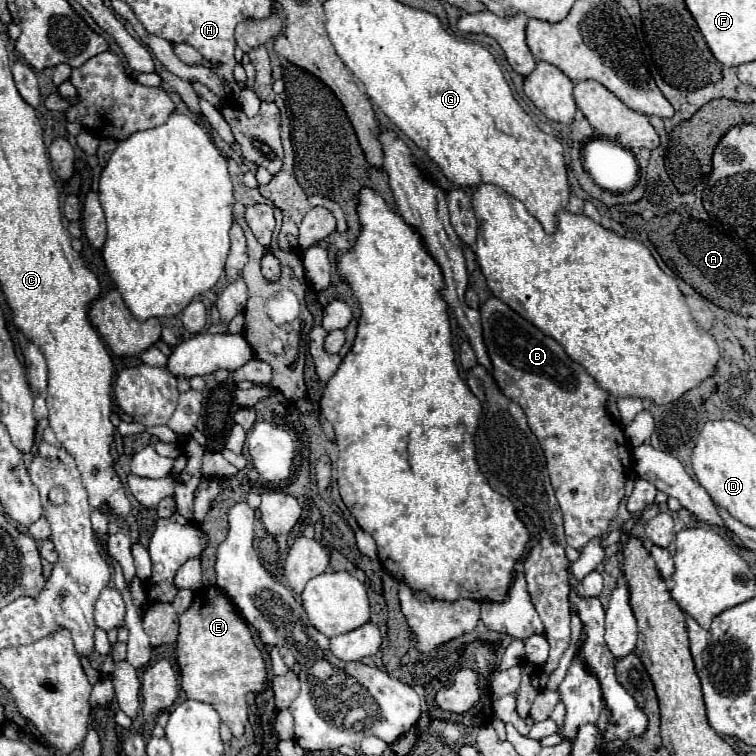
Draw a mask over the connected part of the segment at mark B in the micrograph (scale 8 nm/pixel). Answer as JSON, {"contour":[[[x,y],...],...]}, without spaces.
{"contour":[[[489,298],[479,312],[495,382],[509,400],[525,410],[529,428],[547,458],[551,486],[563,512],[567,544],[583,548],[609,528],[625,496],[623,486],[631,470],[627,438],[605,408],[609,394],[551,336],[521,318],[499,298]]]}

